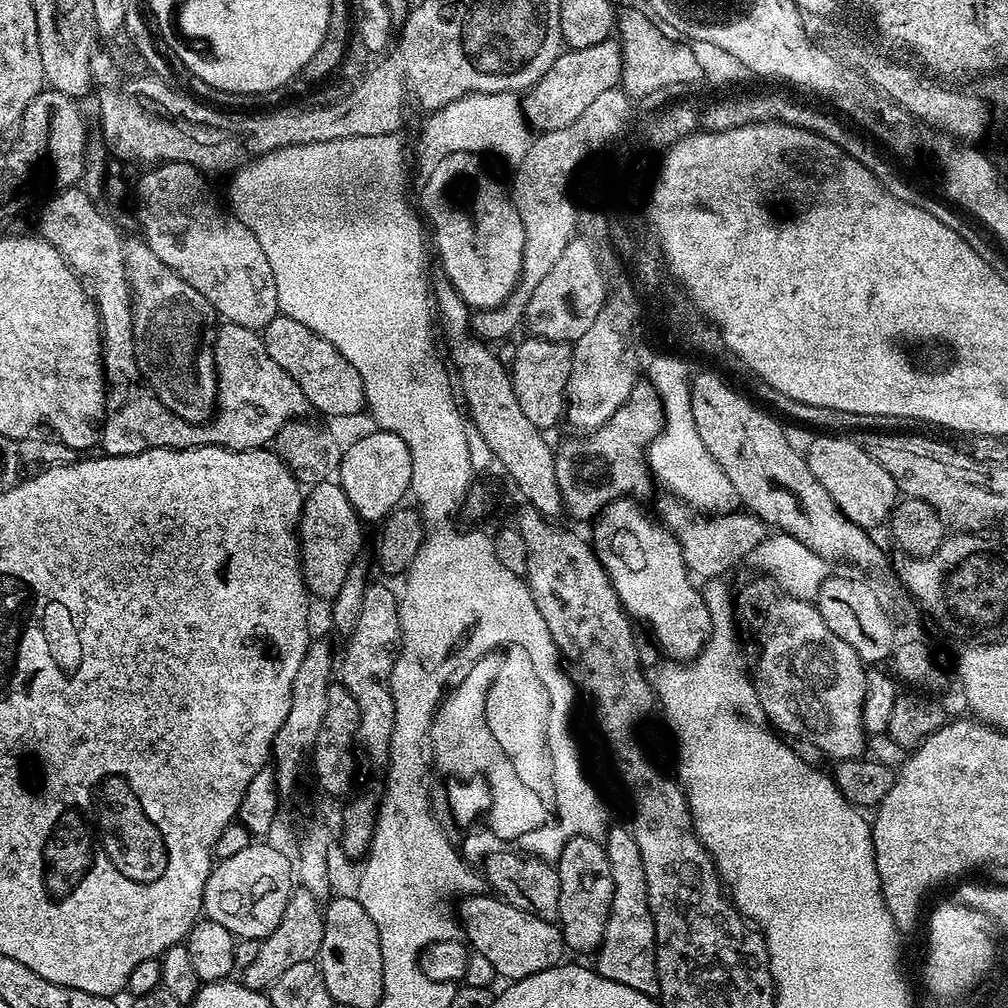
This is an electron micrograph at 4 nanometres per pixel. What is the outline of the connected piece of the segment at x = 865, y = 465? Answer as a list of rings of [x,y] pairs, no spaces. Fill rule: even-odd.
[[[816,434],[809,446],[808,452],[806,448],[806,459],[810,466],[810,474],[814,476],[822,484],[826,494],[830,494],[830,498],[834,498],[834,502],[842,510],[844,517],[850,522],[854,522],[859,528],[865,530],[873,530],[880,523],[887,521],[892,515],[893,508],[898,503],[898,491],[894,478],[890,478],[890,474],[886,474],[886,470],[882,470],[879,460],[871,451],[868,452],[860,444],[855,444],[852,440],[847,440],[844,434]]]

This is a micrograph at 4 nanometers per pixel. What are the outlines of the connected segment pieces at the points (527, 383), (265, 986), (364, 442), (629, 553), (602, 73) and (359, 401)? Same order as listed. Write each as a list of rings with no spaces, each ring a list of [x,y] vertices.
[[[527,338],[516,348],[510,360],[510,375],[514,394],[522,406],[522,414],[530,418],[541,430],[561,419],[566,408],[566,385],[568,369],[572,366],[572,348],[567,343],[556,343],[552,340]]]
[[[297,887],[293,891],[292,897],[286,902],[282,922],[278,922],[278,926],[274,926],[272,933],[262,941],[254,962],[242,969],[244,987],[267,993],[274,982],[278,982],[278,978],[290,970],[290,966],[298,966],[298,962],[313,962],[319,957],[324,933],[324,913],[321,905],[316,904],[319,904],[317,897],[305,888]]]
[[[375,431],[366,433],[361,440],[356,440],[349,448],[343,449],[338,483],[361,521],[380,522],[401,507],[403,500],[400,499],[404,495],[409,495],[412,487],[412,459],[408,444],[402,442],[402,438],[393,432]]]
[[[621,498],[609,503],[593,523],[593,548],[629,617],[648,623],[657,642],[671,659],[693,659],[707,643],[714,627],[711,607],[692,584],[693,579],[686,567],[681,546],[672,532],[654,518],[653,521],[637,504],[637,501],[630,498]]]
[[[612,38],[598,41],[585,49],[561,51],[550,70],[546,70],[541,80],[527,89],[522,100],[525,121],[540,134],[553,132],[555,128],[568,124],[578,118],[586,106],[590,106],[599,92],[620,84],[621,67],[620,45]]]
[[[283,314],[275,316],[262,330],[262,339],[266,354],[270,354],[270,358],[298,382],[298,390],[302,390],[313,409],[328,416],[356,416],[365,411],[364,379],[346,358],[342,358],[342,354],[338,354],[338,350],[334,350],[334,346],[330,346],[330,342],[321,340],[309,328]]]

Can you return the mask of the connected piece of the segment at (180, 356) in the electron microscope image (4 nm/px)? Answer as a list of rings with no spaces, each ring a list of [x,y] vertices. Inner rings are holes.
[[[127,237],[123,241],[123,266],[132,298],[132,349],[136,355],[137,373],[174,415],[187,424],[204,424],[218,408],[216,365],[212,362],[211,351],[207,347],[200,348],[200,332],[207,330],[208,323],[214,317],[212,303],[198,294],[198,290],[194,290],[190,282],[186,282],[170,266],[166,266],[143,237]]]

